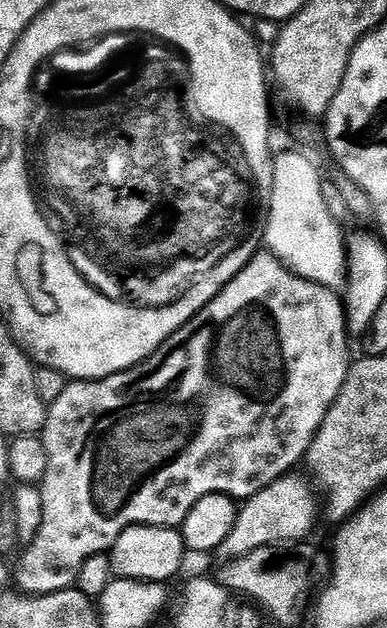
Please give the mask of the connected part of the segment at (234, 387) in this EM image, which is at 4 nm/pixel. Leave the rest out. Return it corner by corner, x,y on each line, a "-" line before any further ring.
261,250
229,284
221,287
220,292
208,305
201,309
198,315
201,324
197,332
196,324
192,322
180,329
178,336
184,341
177,348
170,349
165,356
162,356
163,354
149,356
144,363
136,365
135,368
127,368
125,372
119,372
112,377
69,382
58,399
53,404
47,405
48,417
44,423
42,439
48,455
48,469
39,485
42,494
42,526
25,547
28,549
20,560
20,569
16,572
16,580
20,583
19,591
30,596
49,596
51,592
71,588
76,583
76,574
83,566
84,560
107,553
117,536
122,535
132,525
145,524
179,529
193,506
210,494
222,494
243,502
280,477
289,475
295,469
292,467
307,457
308,447
311,446
316,431
322,426
330,406
338,398
348,377
350,324
346,319
345,305
339,302
336,295
333,289
323,288
312,280
303,280
295,273
289,272
271,252

